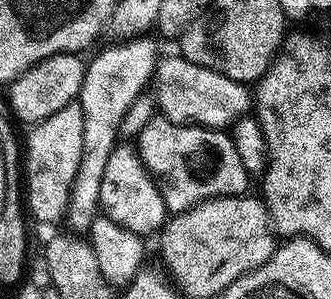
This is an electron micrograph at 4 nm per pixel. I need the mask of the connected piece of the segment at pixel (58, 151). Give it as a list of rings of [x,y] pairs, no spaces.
[[[81,101],[69,102],[60,112],[52,112],[48,120],[33,123],[29,127],[30,135],[24,138],[24,202],[29,213],[34,213],[38,222],[62,222],[66,210],[70,207],[70,189],[74,186],[76,174],[80,168],[80,156],[84,148],[84,112]]]

